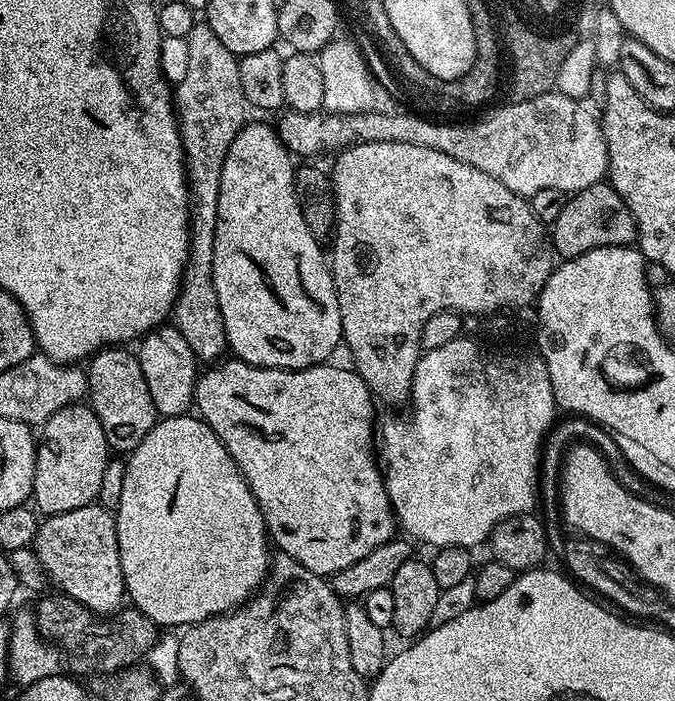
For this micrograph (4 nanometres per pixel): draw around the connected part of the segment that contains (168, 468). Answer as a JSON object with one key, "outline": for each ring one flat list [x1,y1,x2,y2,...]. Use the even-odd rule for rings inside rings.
{"outline":[[196,414,183,416,165,416,157,419,155,426,138,442,138,446,127,457,124,465,126,478,122,481,122,502,114,509,116,518,116,533,118,534,118,554,122,562,122,574,124,575,124,591,127,599,141,612,146,614,158,626,168,630,180,630,185,626,191,626,209,620,211,616,219,616,222,612,230,612,241,604,247,604,254,593,268,579,270,571,270,537,268,527,264,525,264,515,257,506,254,494,248,485,248,479,240,472,240,467,230,458,226,446,210,430,205,420]]}

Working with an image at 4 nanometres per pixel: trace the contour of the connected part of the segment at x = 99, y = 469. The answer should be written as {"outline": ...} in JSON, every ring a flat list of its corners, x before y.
{"outline":[[77,402,58,410,44,425,39,433,36,446,36,469,32,483,31,499,36,500,35,507,44,516,62,514,70,510,78,510,78,506,97,503,102,474,106,474,106,466,110,459,110,449,106,442,106,434,102,434,102,422,98,422,98,414,84,402]]}

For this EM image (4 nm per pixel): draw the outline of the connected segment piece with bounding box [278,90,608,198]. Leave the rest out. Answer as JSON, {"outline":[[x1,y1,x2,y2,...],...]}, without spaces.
{"outline":[[549,90,517,104,505,103,503,107,473,124,439,124,439,119,408,110,369,110,344,115,288,110,278,123,278,131,288,151,297,157,304,156,300,158,316,158,312,156,319,152,357,142,410,142,410,146,442,150,442,154,450,154,458,162,486,170,490,178,498,178,502,186,510,186,510,190,525,198,538,194,538,190,581,192,605,179,608,154,604,150,604,135,597,113,587,103]]}

